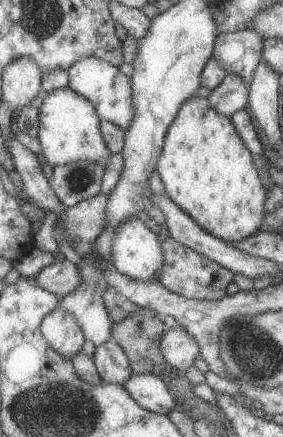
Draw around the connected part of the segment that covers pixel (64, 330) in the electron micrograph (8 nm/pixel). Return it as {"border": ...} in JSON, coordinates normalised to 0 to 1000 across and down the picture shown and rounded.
{"border":[[[201,703],[163,730],[145,748],[148,764],[191,803],[233,819],[261,819],[283,810],[304,783],[297,755],[261,728],[258,714],[233,714],[226,705]]]}

